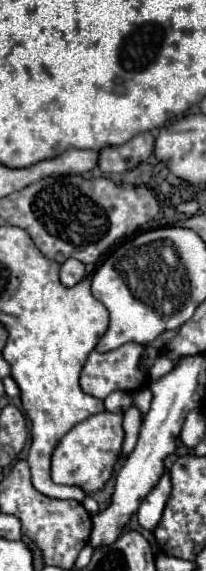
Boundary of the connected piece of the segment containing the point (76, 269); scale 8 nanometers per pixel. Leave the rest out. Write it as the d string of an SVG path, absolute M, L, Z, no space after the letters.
M68 259L60 267L60 283L64 287L74 287L84 279L84 275L86 275L86 267L76 259Z

